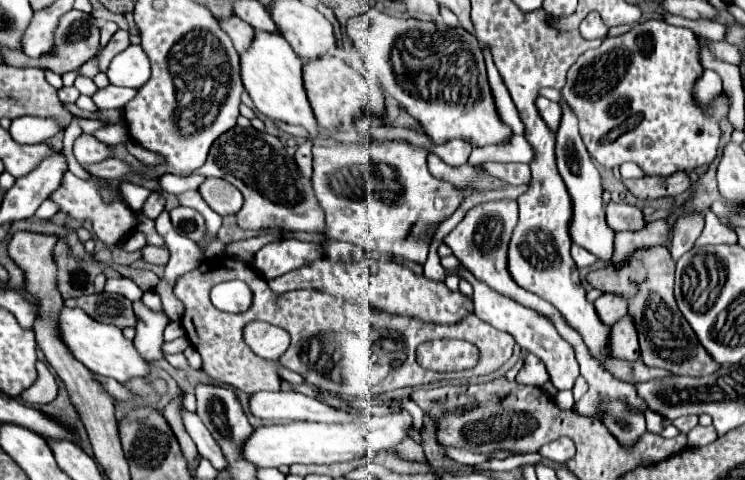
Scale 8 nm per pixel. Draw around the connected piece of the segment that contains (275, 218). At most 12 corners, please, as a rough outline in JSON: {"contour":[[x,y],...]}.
{"contour":[[236,125],[196,173],[244,195],[240,229],[324,233],[274,135]]}

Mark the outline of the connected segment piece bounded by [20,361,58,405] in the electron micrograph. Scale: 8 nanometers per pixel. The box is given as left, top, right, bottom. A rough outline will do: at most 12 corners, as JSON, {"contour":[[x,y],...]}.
{"contour":[[38,361],[38,379],[20,397],[28,405],[56,399],[58,385],[48,367]]}

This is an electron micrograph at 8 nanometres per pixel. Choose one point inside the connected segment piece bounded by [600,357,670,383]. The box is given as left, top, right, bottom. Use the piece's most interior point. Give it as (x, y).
(636, 372)

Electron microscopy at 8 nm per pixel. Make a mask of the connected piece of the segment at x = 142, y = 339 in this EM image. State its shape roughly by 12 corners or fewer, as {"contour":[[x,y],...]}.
{"contour":[[134,301],[138,353],[162,359],[162,333],[170,319]]}

